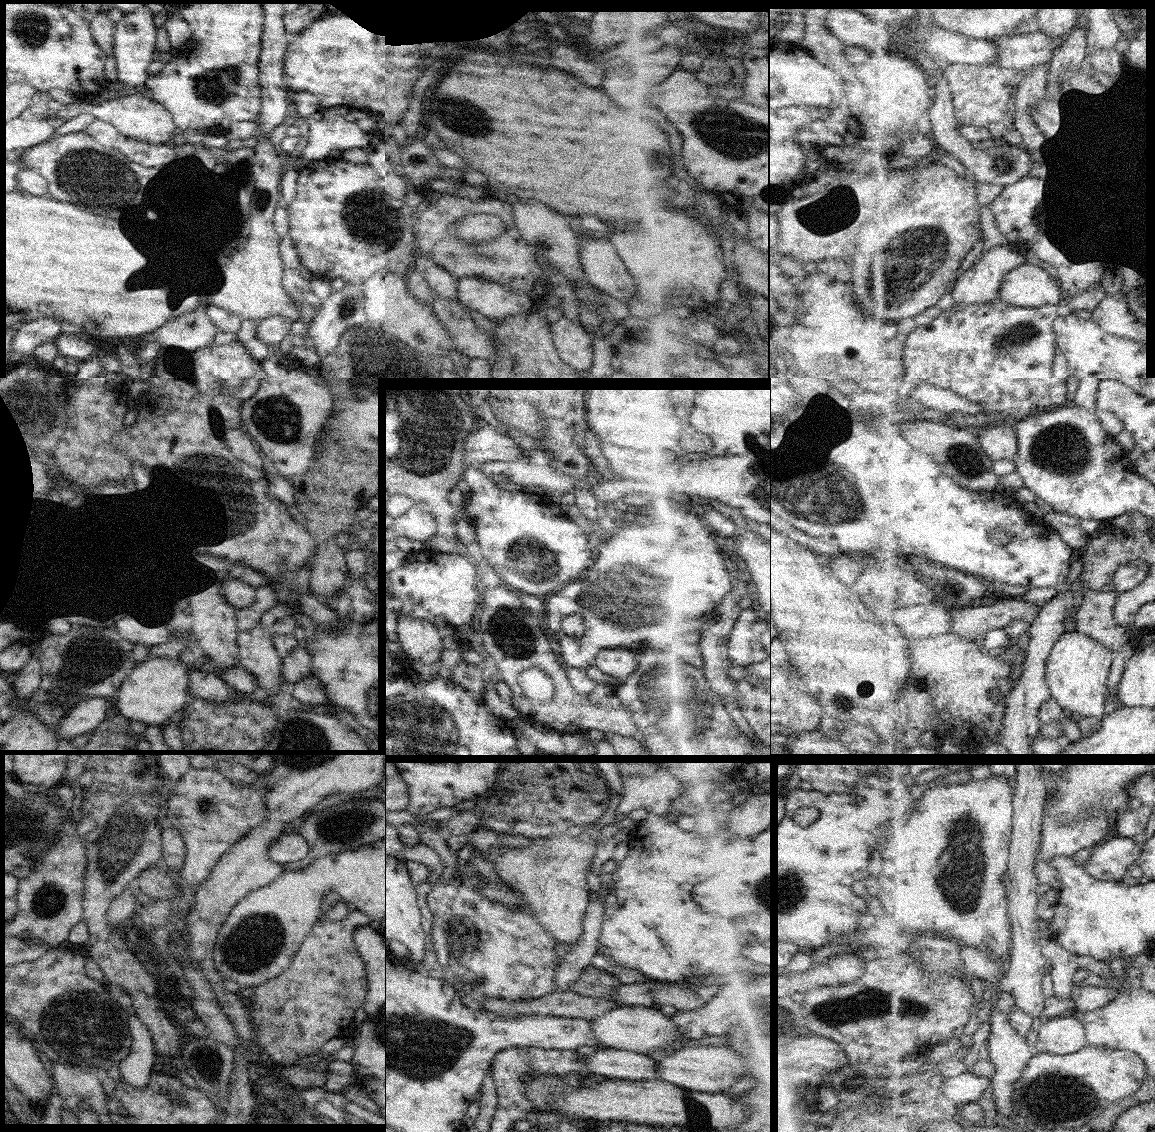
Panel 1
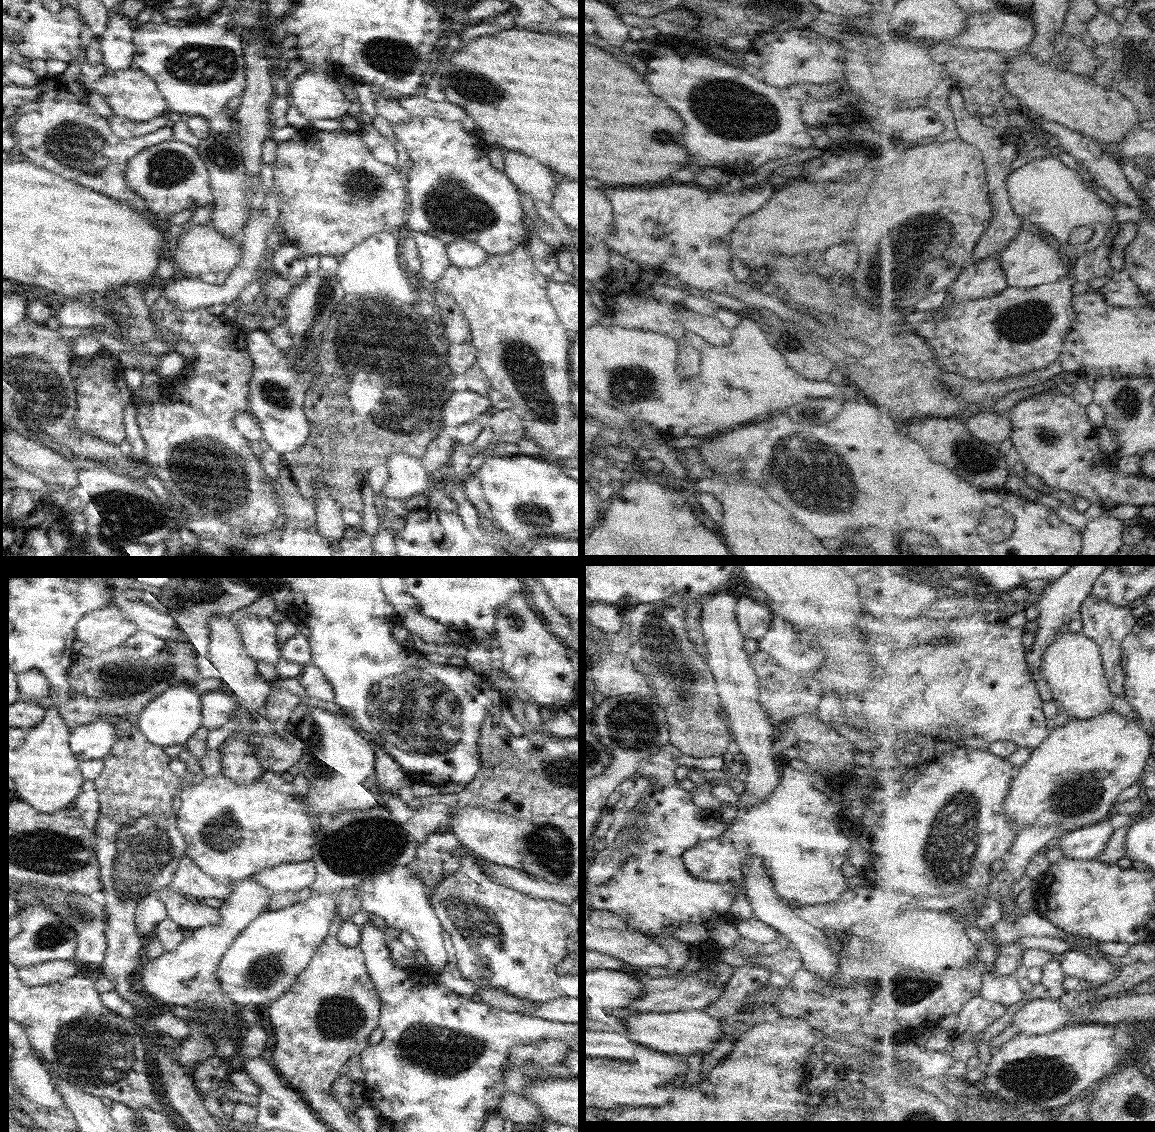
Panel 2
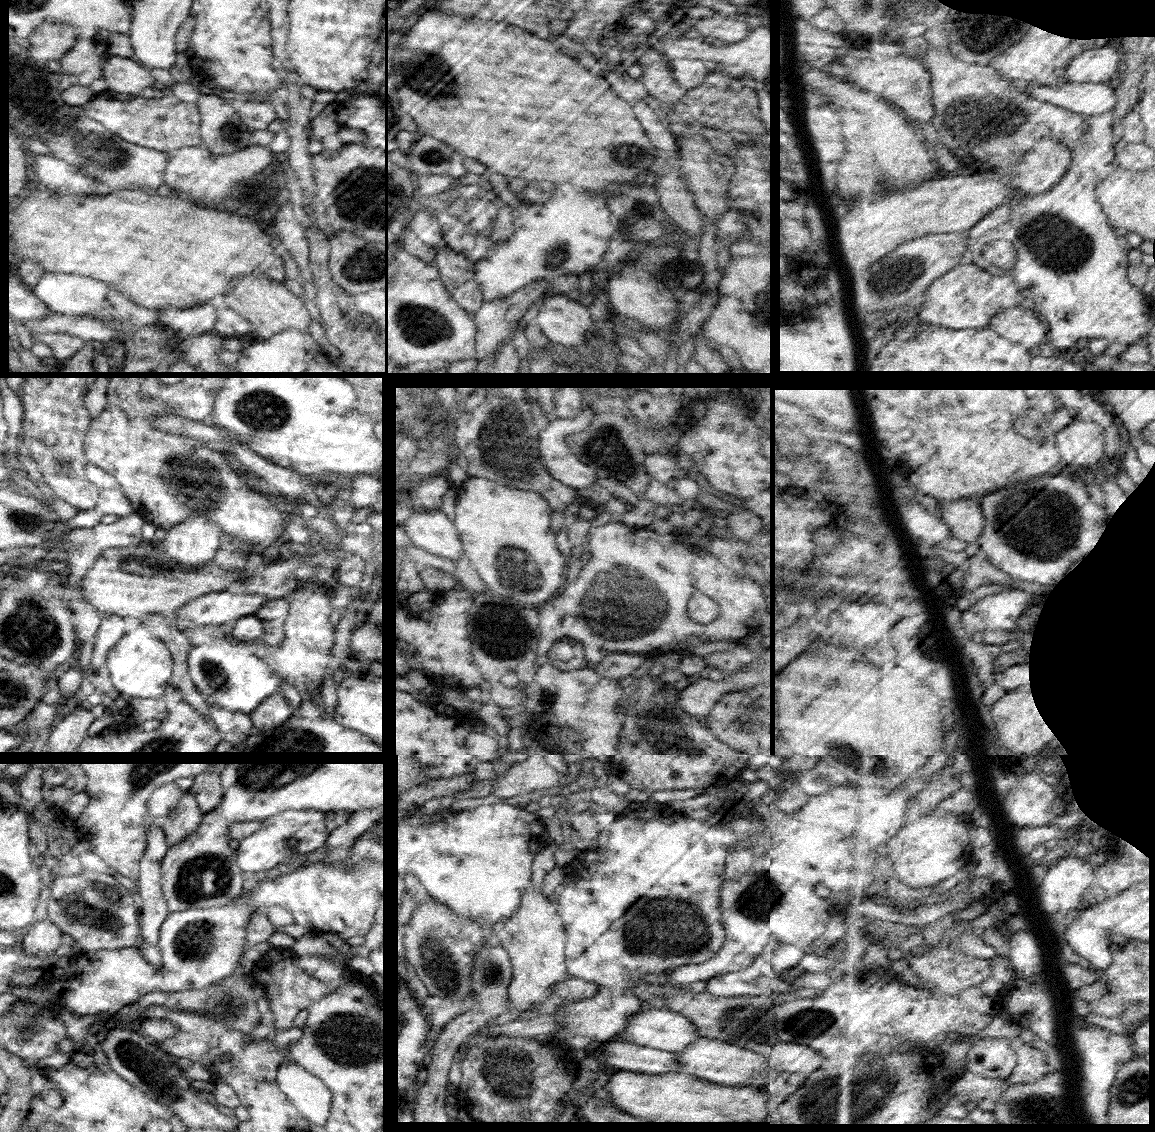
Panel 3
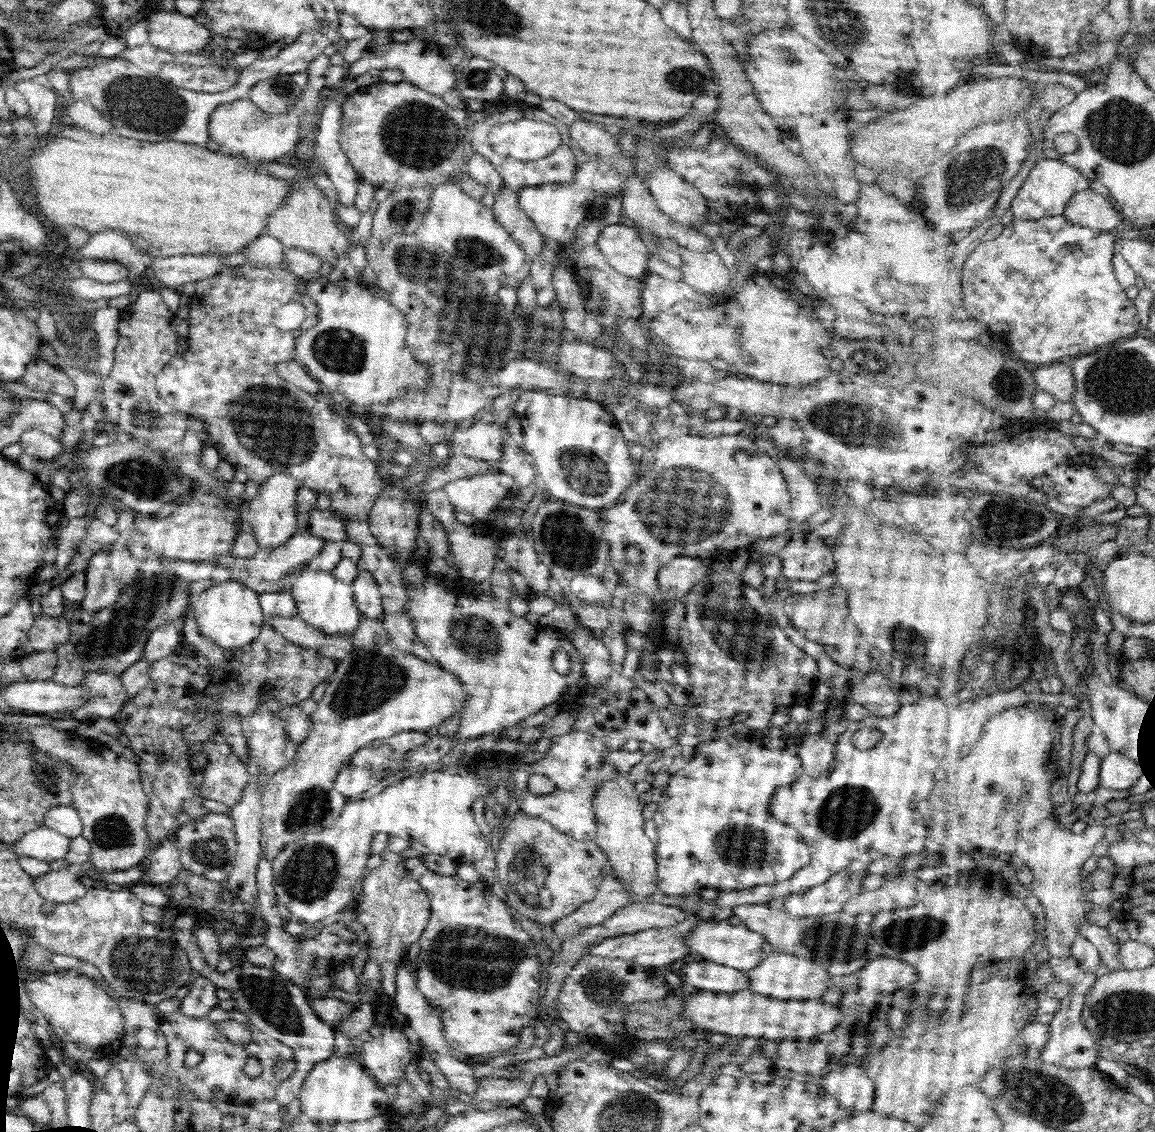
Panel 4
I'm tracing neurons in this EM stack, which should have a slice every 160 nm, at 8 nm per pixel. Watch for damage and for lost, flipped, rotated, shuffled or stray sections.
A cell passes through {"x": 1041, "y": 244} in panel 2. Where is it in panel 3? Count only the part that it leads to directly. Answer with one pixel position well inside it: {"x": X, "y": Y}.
{"x": 1018, "y": 325}

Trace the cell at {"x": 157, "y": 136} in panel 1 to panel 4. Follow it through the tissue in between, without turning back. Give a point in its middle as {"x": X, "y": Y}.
{"x": 174, "y": 33}

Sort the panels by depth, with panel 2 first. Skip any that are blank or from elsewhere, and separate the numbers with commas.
2, 1, 4, 3

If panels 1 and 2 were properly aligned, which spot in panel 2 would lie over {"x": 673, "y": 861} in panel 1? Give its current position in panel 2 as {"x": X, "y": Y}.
{"x": 669, "y": 823}

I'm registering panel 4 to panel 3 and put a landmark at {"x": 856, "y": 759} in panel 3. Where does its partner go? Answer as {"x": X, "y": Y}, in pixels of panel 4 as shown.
{"x": 940, "y": 668}

